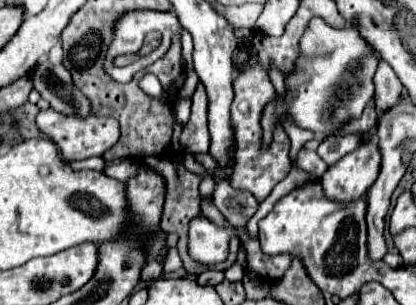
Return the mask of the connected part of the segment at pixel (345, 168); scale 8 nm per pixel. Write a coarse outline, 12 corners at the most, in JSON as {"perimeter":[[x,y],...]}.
{"perimeter":[[373,138],[329,166],[321,184],[349,202],[375,182]]}

